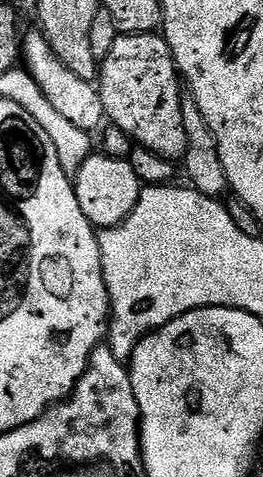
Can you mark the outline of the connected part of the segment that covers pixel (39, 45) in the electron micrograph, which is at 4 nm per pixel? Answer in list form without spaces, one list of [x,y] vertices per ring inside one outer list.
[[[34,30],[28,35],[26,32],[21,39],[21,59],[25,64],[25,70],[33,77],[33,81],[37,81],[41,93],[45,93],[45,101],[49,101],[49,105],[53,105],[57,113],[62,113],[68,119],[69,125],[77,125],[77,129],[81,129],[84,133],[95,130],[98,132],[105,123],[98,86],[92,80],[77,77],[73,69],[65,69],[65,65],[53,53],[42,30]]]

